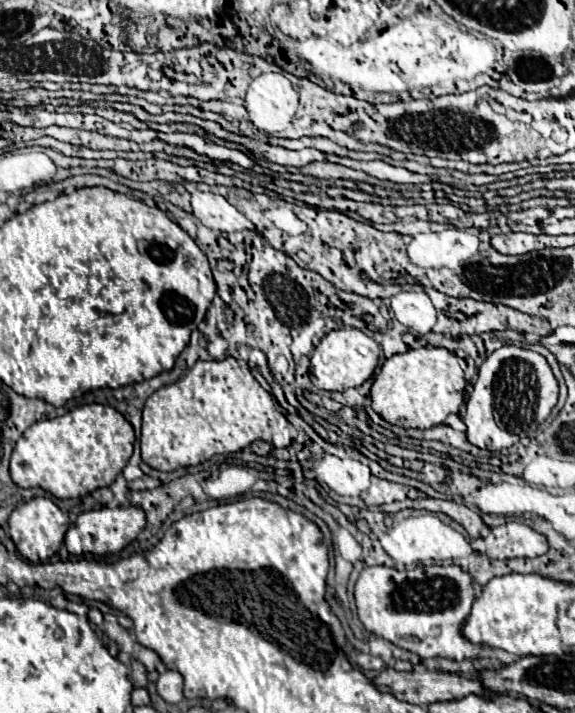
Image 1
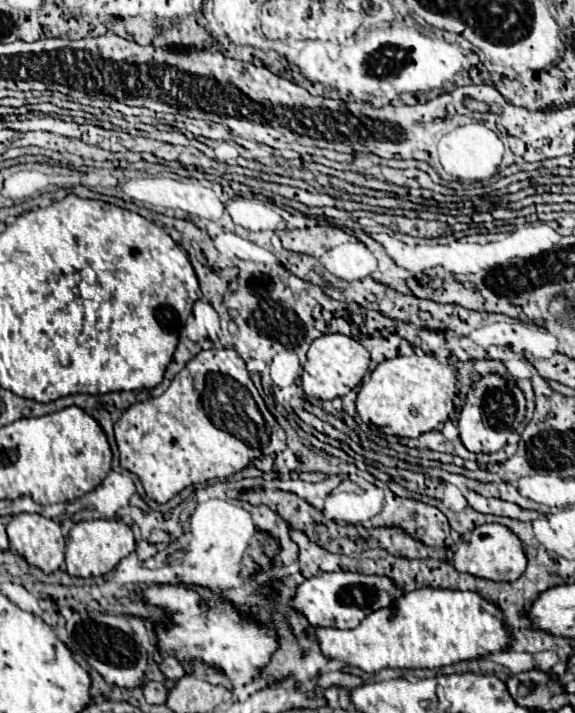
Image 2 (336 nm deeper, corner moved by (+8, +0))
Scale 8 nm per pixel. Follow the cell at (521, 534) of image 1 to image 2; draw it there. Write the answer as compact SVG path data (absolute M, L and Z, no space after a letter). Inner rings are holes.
M486 523L472 531L470 539L460 543L454 553L454 567L462 573L470 573L494 581L516 581L526 571L526 553L520 539L500 523Z

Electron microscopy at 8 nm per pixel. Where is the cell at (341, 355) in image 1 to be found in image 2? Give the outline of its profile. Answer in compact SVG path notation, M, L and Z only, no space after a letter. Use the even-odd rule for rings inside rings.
M326 333L318 337L308 349L308 361L303 365L302 388L306 395L318 399L334 399L344 397L350 389L354 389L368 371L370 353L352 337L340 333Z

